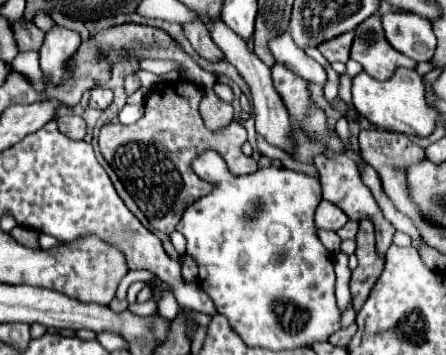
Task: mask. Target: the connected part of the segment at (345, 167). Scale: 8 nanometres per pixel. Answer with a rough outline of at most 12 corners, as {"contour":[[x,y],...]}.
{"contour":[[336,153],[314,157],[322,197],[350,219],[376,225],[384,257],[396,229],[382,217],[354,161]]}

